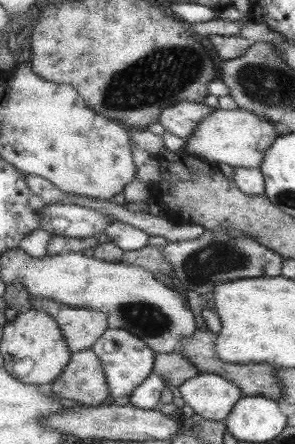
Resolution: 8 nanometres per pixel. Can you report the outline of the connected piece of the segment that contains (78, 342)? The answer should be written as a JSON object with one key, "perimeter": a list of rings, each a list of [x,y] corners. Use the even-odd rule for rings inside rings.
{"perimeter":[[[48,298],[30,299],[34,309],[55,318],[66,339],[70,353],[88,348],[106,331],[107,314],[67,306]],[[34,301],[34,303],[32,303]]]}

